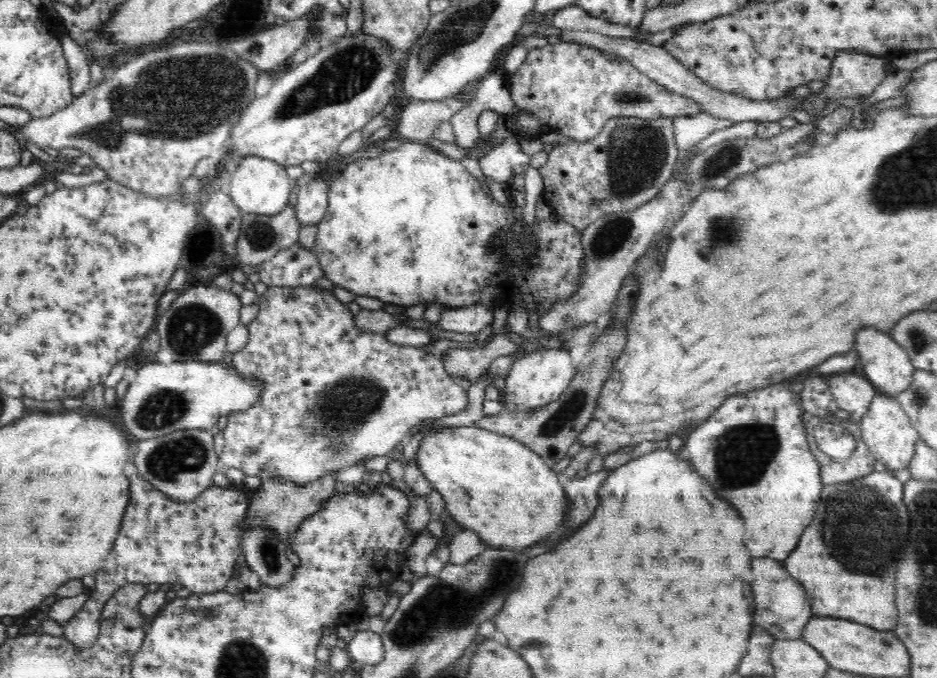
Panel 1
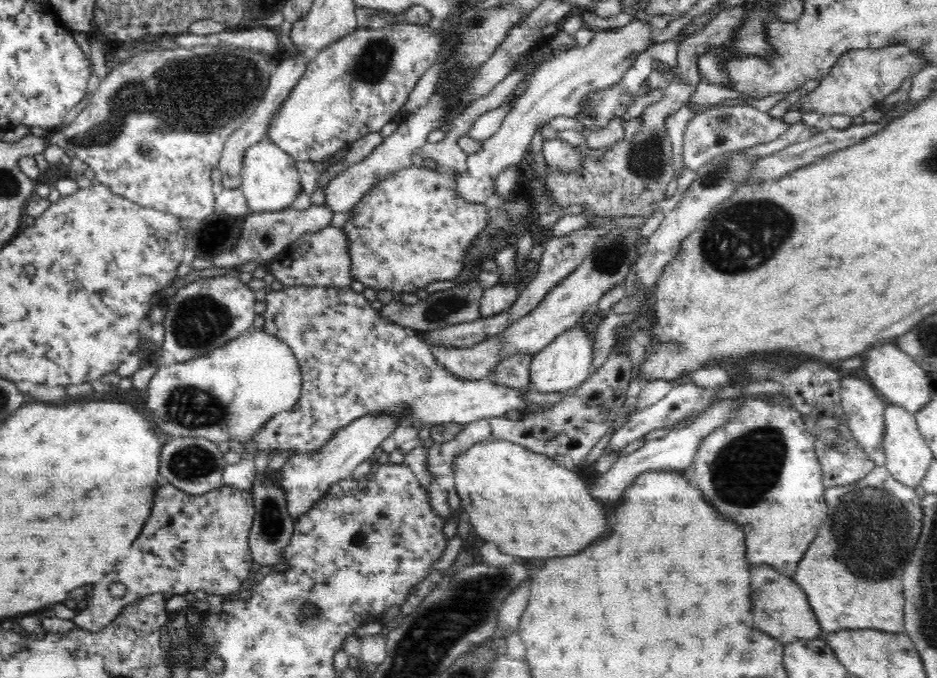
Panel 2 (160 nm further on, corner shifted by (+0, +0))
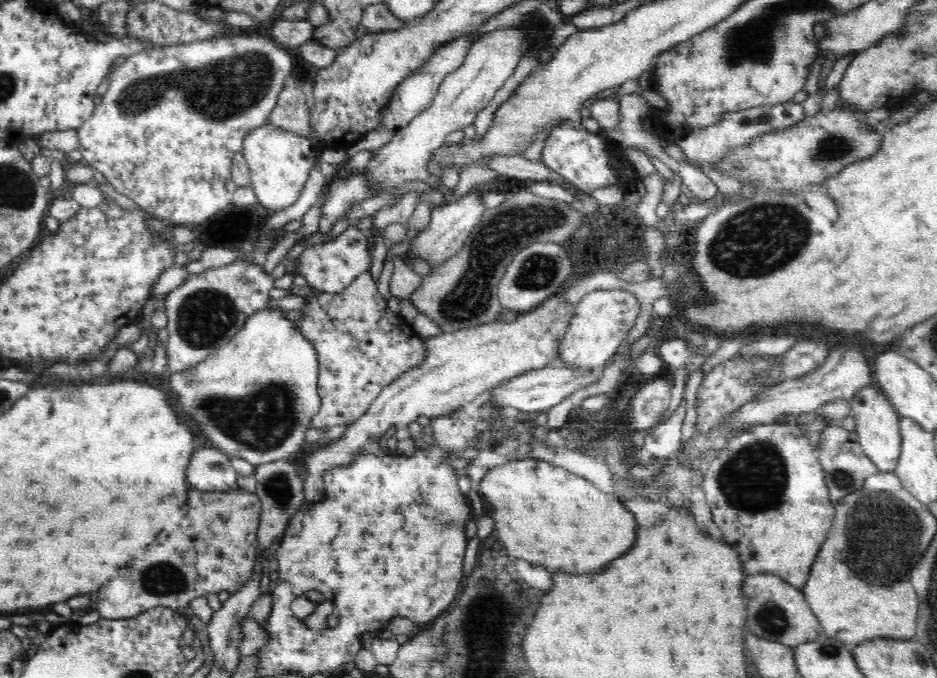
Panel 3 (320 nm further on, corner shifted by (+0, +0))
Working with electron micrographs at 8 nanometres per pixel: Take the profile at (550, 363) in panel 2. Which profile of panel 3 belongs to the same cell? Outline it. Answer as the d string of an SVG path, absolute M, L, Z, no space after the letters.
M624 289L594 290L579 295L575 300L575 313L561 340L560 367L572 370L600 369L616 352L616 348L626 340L628 332L634 328L640 314L638 298Z

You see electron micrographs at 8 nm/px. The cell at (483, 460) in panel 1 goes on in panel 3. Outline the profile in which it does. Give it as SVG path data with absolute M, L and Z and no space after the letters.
M530 458L510 461L510 464L496 466L484 474L478 490L482 492L486 506L492 508L498 538L510 556L532 564L544 564L548 572L600 572L600 566L604 568L608 560L616 560L616 556L622 556L632 548L632 540L636 540L636 520L622 502L618 502L615 493L606 494L584 477L570 474L558 466Z

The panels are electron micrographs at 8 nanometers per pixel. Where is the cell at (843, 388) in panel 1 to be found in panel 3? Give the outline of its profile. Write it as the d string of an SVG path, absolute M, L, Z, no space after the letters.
M875 386L858 390L850 401L851 414L855 418L855 431L858 443L864 454L882 472L893 472L900 456L900 419L896 409Z

